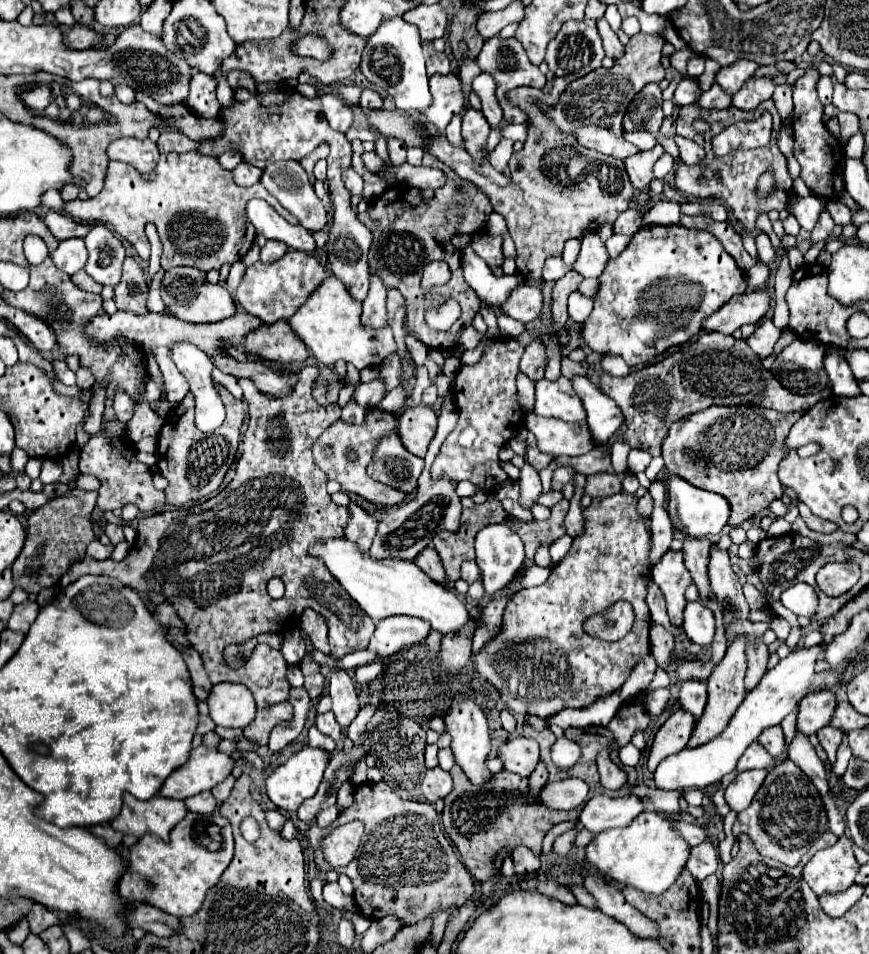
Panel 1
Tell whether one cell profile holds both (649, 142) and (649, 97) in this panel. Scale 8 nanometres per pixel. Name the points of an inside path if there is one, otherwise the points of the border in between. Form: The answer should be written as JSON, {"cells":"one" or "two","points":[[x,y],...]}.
{"cells":"two","points":[[625,132],[636,132],[638,130],[645,130],[646,132],[650,132],[650,134],[656,136]]}

